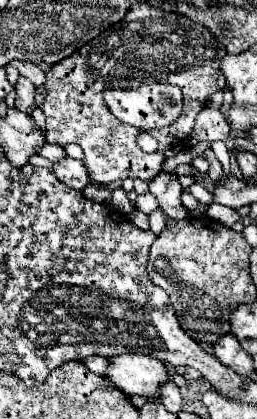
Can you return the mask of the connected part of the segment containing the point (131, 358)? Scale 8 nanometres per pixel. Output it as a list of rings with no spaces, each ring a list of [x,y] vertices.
[[[122,354],[122,356],[114,356],[108,360],[108,370],[106,370],[106,378],[112,380],[112,384],[124,392],[126,396],[146,396],[152,398],[158,390],[160,384],[170,380],[170,374],[166,370],[166,364],[152,358],[152,356],[144,356],[144,354]]]

